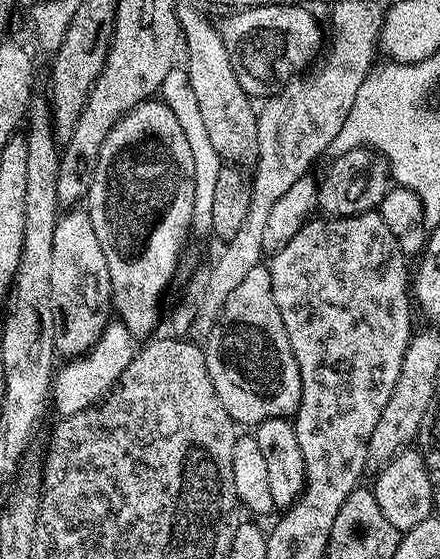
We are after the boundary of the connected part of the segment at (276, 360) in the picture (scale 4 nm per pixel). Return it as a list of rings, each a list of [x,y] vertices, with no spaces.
[[[268,265],[251,268],[230,292],[203,349],[211,384],[234,422],[253,428],[268,418],[292,419],[296,415],[301,403],[299,364],[289,347],[283,316],[275,308]]]

